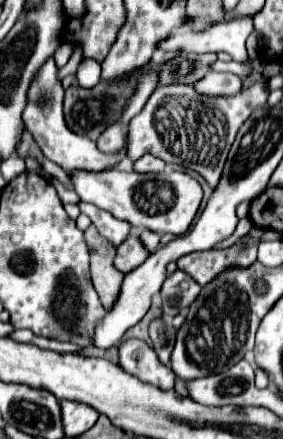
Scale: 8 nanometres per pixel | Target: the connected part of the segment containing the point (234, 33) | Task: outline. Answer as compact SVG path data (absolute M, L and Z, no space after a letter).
M233 17L221 25L213 25L205 33L193 31L173 31L163 43L159 43L159 53L179 51L179 53L217 53L225 51L233 61L245 61L245 41L253 31L253 17Z

